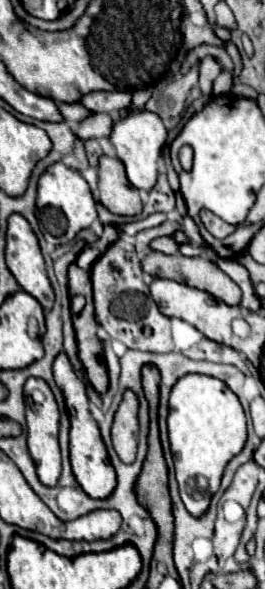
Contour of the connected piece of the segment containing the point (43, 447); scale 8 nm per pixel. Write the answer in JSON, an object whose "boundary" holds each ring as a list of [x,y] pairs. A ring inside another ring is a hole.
{"boundary":[[[29,377],[25,383],[25,413],[27,413],[27,447],[29,453],[37,465],[37,475],[41,479],[43,485],[57,485],[59,475],[61,475],[61,453],[59,453],[59,441],[57,441],[57,433],[59,433],[59,409],[55,403],[55,397],[49,389],[49,385],[43,379],[37,377]],[[39,391],[43,395],[41,403],[33,401],[33,393]]]}

